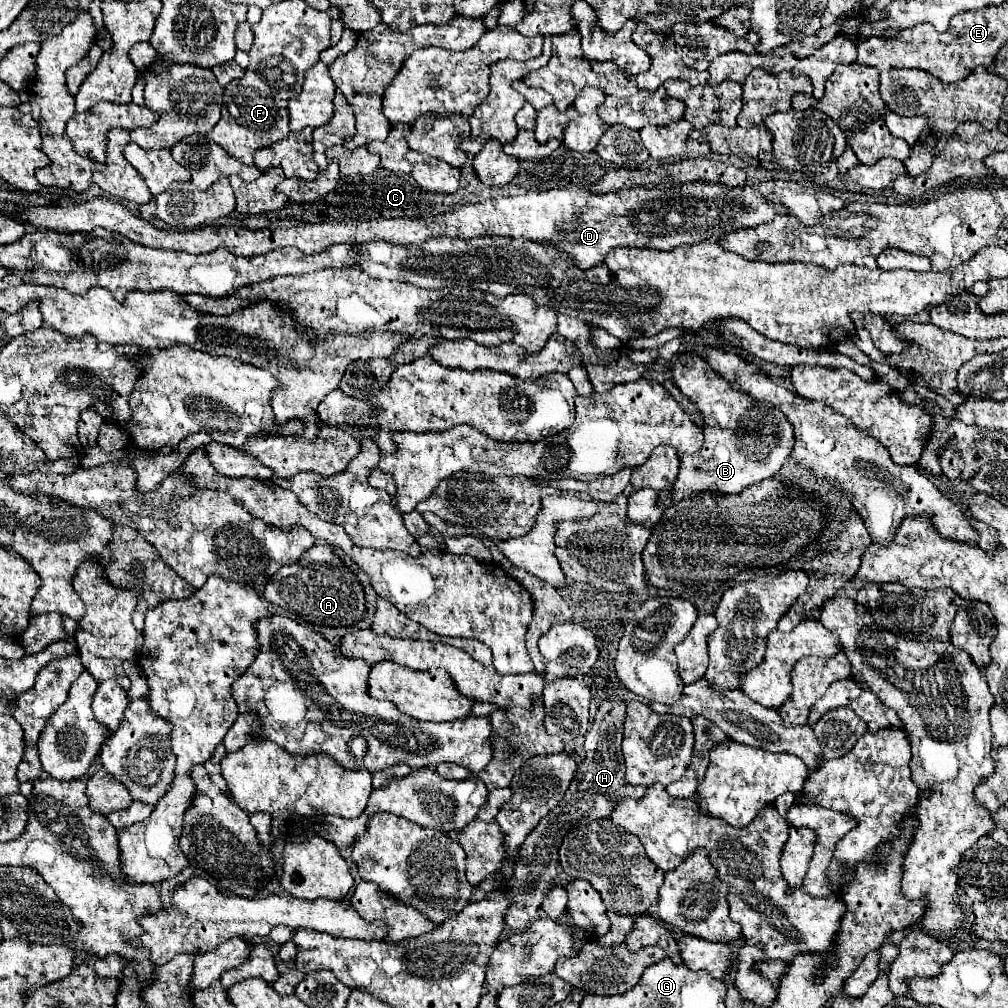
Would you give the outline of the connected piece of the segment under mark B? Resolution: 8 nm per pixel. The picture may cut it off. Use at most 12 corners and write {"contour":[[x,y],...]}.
{"contour":[[697,354],[673,380],[703,414],[705,442],[683,454],[657,502],[739,494],[775,476],[793,428],[733,390]]}

